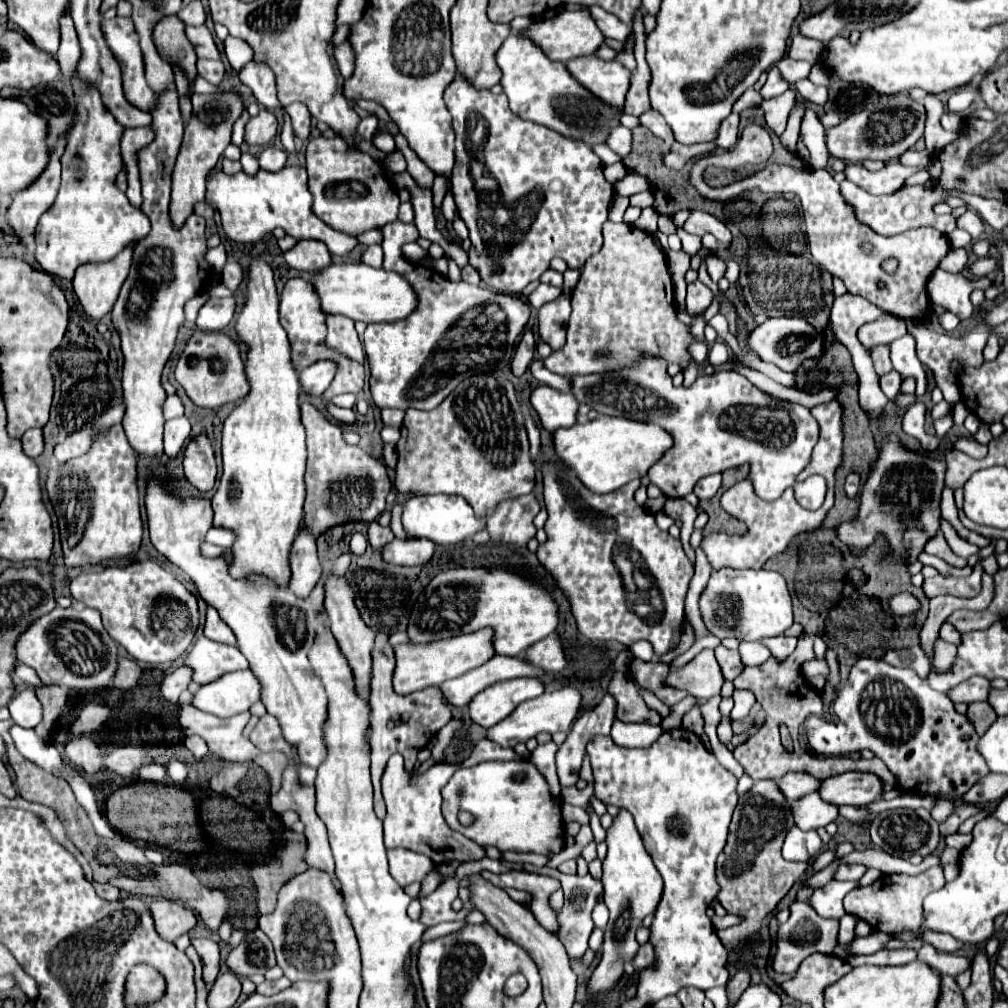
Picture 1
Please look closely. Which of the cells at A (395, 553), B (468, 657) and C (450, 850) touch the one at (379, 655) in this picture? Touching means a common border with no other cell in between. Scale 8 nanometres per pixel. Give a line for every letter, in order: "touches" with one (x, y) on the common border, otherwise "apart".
A: apart
B: touches (393, 675)
C: touches (382, 776)

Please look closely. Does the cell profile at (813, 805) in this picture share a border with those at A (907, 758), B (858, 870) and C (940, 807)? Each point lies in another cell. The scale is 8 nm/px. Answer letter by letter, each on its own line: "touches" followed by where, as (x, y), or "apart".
A: apart
B: apart
C: apart

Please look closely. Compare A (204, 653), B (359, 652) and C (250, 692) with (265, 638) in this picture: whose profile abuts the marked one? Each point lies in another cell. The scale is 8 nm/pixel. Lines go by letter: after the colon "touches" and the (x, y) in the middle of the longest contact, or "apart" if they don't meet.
A: touches (244, 655)
B: touches (323, 594)
C: touches (258, 681)

